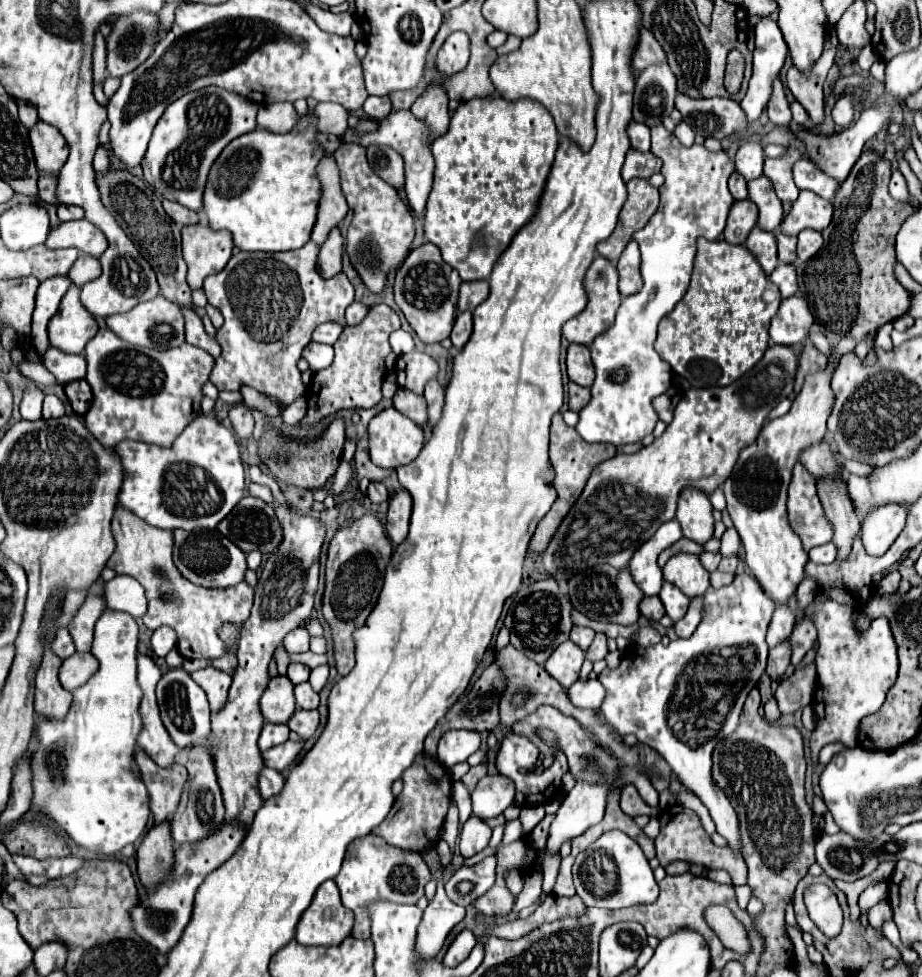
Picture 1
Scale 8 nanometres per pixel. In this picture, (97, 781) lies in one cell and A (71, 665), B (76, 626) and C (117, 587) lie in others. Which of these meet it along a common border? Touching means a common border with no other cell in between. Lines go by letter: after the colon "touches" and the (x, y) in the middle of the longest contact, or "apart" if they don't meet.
A: touches (92, 674)
B: touches (93, 629)
C: touches (125, 612)

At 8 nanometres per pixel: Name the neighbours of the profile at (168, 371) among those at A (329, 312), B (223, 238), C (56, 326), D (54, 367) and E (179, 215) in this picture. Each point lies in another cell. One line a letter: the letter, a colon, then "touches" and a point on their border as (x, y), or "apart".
A: touches (211, 369)
B: apart
C: touches (89, 341)
D: touches (85, 365)
E: apart

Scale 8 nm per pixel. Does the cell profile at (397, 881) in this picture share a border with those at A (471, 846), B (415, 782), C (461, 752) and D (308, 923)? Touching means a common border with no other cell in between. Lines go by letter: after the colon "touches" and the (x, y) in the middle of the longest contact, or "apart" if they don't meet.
A: apart
B: touches (395, 845)
C: apart
D: touches (344, 905)

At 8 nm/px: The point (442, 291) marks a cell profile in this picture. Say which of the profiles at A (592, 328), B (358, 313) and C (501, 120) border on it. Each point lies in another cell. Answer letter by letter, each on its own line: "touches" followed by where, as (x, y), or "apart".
A: apart
B: apart
C: touches (443, 259)

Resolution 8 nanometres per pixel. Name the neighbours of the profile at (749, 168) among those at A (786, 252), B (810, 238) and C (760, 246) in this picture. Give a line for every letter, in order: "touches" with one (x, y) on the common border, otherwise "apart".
A: apart
B: apart
C: apart

